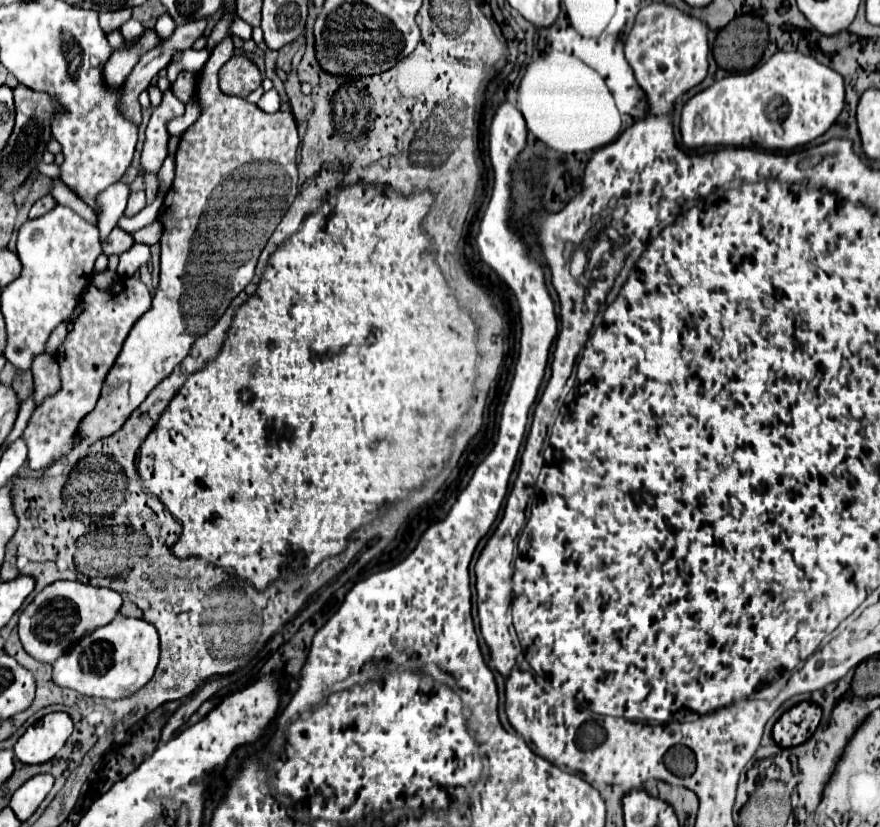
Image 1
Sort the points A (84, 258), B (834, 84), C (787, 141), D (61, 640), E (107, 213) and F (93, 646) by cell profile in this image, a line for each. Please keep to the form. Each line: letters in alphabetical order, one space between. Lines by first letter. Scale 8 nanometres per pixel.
A
B C
D
E
F

